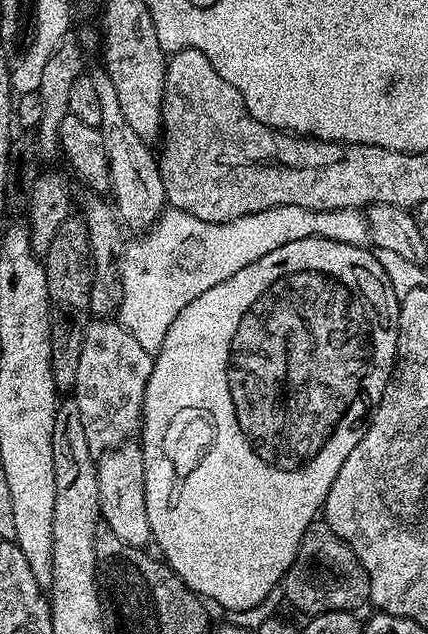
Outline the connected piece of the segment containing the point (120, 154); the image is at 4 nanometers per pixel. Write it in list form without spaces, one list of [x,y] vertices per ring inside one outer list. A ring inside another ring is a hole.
[[[96,92],[99,105],[103,107],[103,120],[99,127],[105,141],[105,154],[109,157],[109,177],[114,186],[113,194],[117,197],[116,209],[121,209],[121,218],[137,232],[144,231],[161,216],[166,207],[165,182],[161,179],[158,159],[153,158],[150,147],[131,129],[125,118],[126,110],[121,106],[119,92]],[[116,183],[118,184],[117,187]],[[127,195],[133,196],[133,202],[127,202]]]

